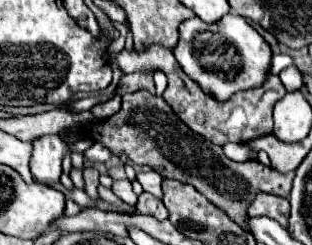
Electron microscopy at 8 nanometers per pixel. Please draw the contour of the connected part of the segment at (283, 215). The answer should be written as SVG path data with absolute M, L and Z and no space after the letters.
M257 194L257 198L253 198L253 202L247 208L249 216L269 216L275 218L281 226L287 226L289 220L289 200L281 198L281 196L273 196L273 194Z

